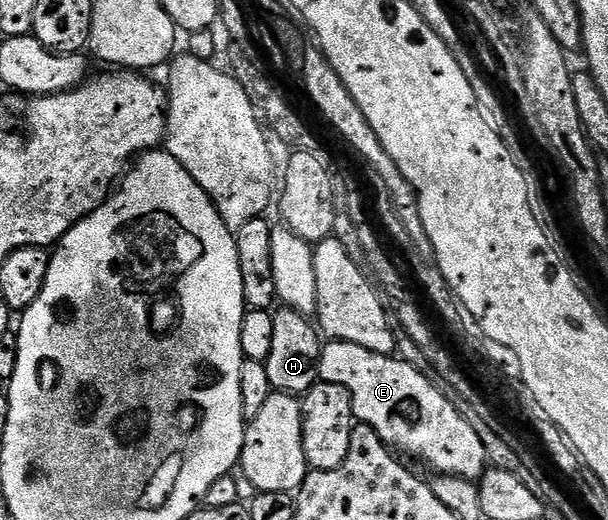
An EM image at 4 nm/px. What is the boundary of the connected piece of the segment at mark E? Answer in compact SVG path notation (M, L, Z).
M332 340L323 343L318 375L325 383L344 386L352 394L355 421L372 426L391 449L423 460L428 467L435 468L435 473L481 480L488 467L488 455L480 435L427 373L398 359L397 355L376 354L352 342Z

